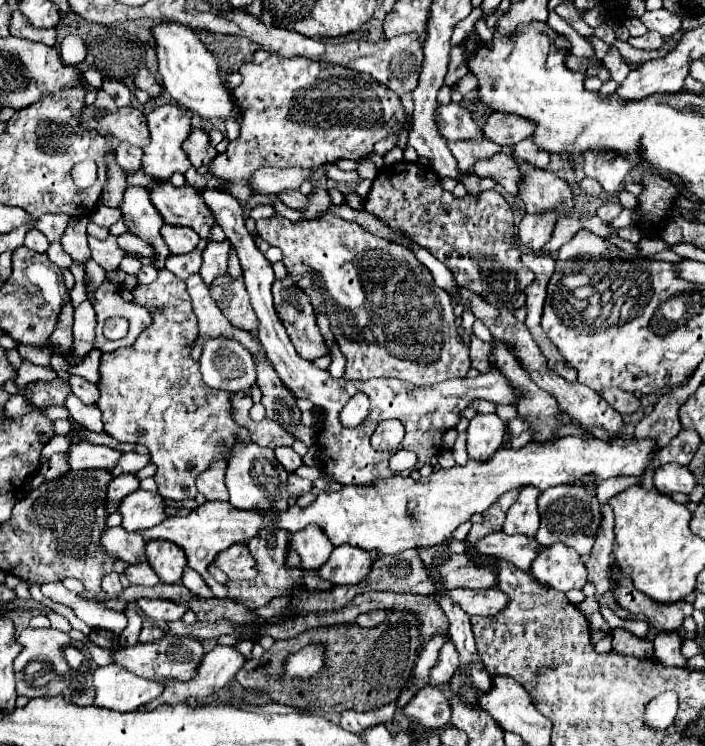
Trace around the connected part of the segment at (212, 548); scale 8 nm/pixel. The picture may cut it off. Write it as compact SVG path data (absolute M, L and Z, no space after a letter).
M207 501L203 505L199 505L197 509L193 509L187 517L177 517L177 515L171 515L167 517L163 523L151 527L151 529L143 529L139 531L139 535L143 537L145 543L149 541L155 541L155 539L163 539L163 541L171 541L175 545L179 545L185 555L187 555L187 561L189 565L199 571L199 575L207 581L207 585L211 587L213 595L215 597L227 597L227 591L221 583L217 583L209 573L207 573L207 567L209 563L213 561L213 557L227 549L229 545L233 545L235 541L247 541L251 539L261 527L263 527L263 521L269 521L269 517L263 519L261 513L257 511L241 511L237 507L231 507L231 503L221 503L221 501Z

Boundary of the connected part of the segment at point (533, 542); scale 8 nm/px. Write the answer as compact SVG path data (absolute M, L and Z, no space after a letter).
M499 531L499 533L491 533L491 535L483 537L483 539L479 539L479 541L475 543L475 547L471 547L471 549L475 549L477 553L483 553L483 555L501 557L501 559L505 559L505 561L511 561L515 567L519 567L519 569L523 569L523 571L529 571L531 561L535 559L539 547L541 547L541 545L537 543L537 539L527 539L525 535L507 535L507 533Z

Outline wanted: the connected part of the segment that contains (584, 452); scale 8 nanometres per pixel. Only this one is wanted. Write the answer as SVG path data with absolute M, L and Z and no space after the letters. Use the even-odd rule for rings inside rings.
M561 437L561 439L557 439L557 441L549 441L549 443L527 443L523 449L519 449L519 451L515 451L515 449L511 449L511 447L503 447L503 449L499 449L499 451L495 451L495 455L487 461L487 463L475 463L473 459L469 459L465 465L455 465L455 467L451 467L451 469L439 469L439 471L433 471L431 473L431 477L429 479L411 479L411 477L401 477L401 475L397 475L397 477L393 477L393 479L387 479L387 481L375 481L373 485L367 485L367 487L355 487L355 485L347 485L347 487L343 487L341 491L337 491L337 493L319 493L317 495L317 499L309 505L309 507L297 507L297 505L293 505L293 507L289 507L285 513L279 513L279 517L277 517L277 523L275 523L275 527L281 527L281 529L287 529L287 531L299 531L299 529L303 529L305 525L309 525L309 523L317 523L325 533L327 533L327 537L333 541L333 545L341 545L341 543L349 543L349 545L355 545L355 547L361 547L361 549L365 549L365 551L369 551L369 553L377 553L377 555L395 555L395 553L401 553L401 551L405 551L405 549L411 549L411 547L427 547L427 545L439 545L443 539L447 539L463 521L467 521L467 519L471 519L471 515L473 513L483 513L491 503L495 503L505 491L511 491L511 489L519 489L519 487L523 487L523 485L533 485L533 487L537 487L539 491L545 491L545 489L549 489L549 487L555 487L555 485L563 485L563 483L573 483L573 481L581 481L585 475L595 475L597 477L597 481L603 481L603 479L611 479L611 477L619 477L619 475L643 475L645 473L645 469L651 465L651 459L653 459L653 451L655 451L655 441L649 441L649 439L643 439L643 441L633 441L633 439L611 439L609 443L607 441L601 441L601 439L591 439L591 441L585 441L585 439L581 439L581 437ZM409 501L415 501L415 515L411 517L409 515L409 511L407 511L407 505L409 505Z

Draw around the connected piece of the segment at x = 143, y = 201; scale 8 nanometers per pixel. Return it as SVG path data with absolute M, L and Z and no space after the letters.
M127 187L123 203L121 203L121 211L127 219L129 231L153 245L153 249L157 253L155 265L157 265L157 269L161 269L169 255L169 249L159 233L159 229L163 225L163 217L159 215L159 211L155 211L155 207L149 199L149 191L145 187Z

